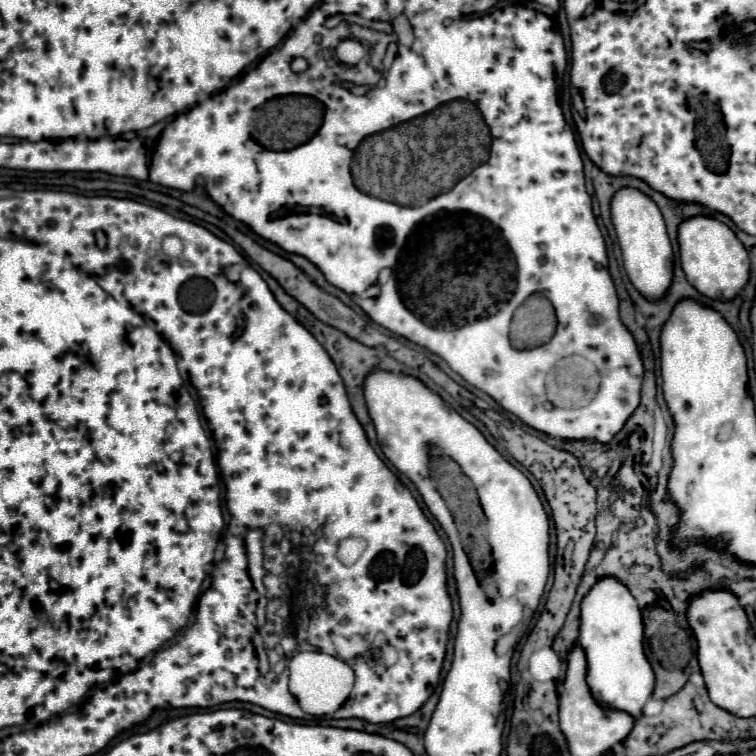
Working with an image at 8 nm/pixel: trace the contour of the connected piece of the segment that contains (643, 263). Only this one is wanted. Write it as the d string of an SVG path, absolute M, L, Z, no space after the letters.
M624 186L612 196L610 214L630 282L648 300L660 300L672 282L672 264L674 264L672 246L666 234L660 208L654 204L650 196L646 196L638 188Z

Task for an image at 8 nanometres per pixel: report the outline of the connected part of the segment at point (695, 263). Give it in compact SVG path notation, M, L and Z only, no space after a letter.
M692 216L678 226L678 246L680 246L680 266L688 282L708 298L730 300L734 298L750 274L750 260L746 248L736 238L736 234L720 220L710 216Z

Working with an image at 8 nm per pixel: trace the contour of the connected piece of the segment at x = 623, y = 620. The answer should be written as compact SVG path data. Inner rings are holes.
M614 576L600 578L582 600L580 646L588 662L588 684L592 696L612 710L624 710L634 718L642 714L654 690L654 672L644 654L644 624L636 598Z

